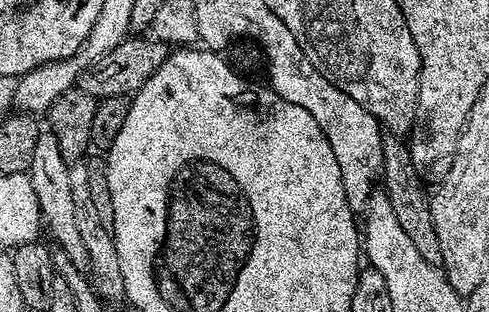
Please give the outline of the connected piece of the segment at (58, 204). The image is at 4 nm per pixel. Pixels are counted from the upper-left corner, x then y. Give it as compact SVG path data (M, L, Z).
M42 133L35 141L35 157L31 157L31 165L27 172L31 185L35 189L35 197L39 201L39 209L44 230L61 246L60 250L77 267L89 267L87 249L83 249L83 237L79 237L79 225L75 218L75 201L71 197L70 164L63 157L59 145L52 133Z

